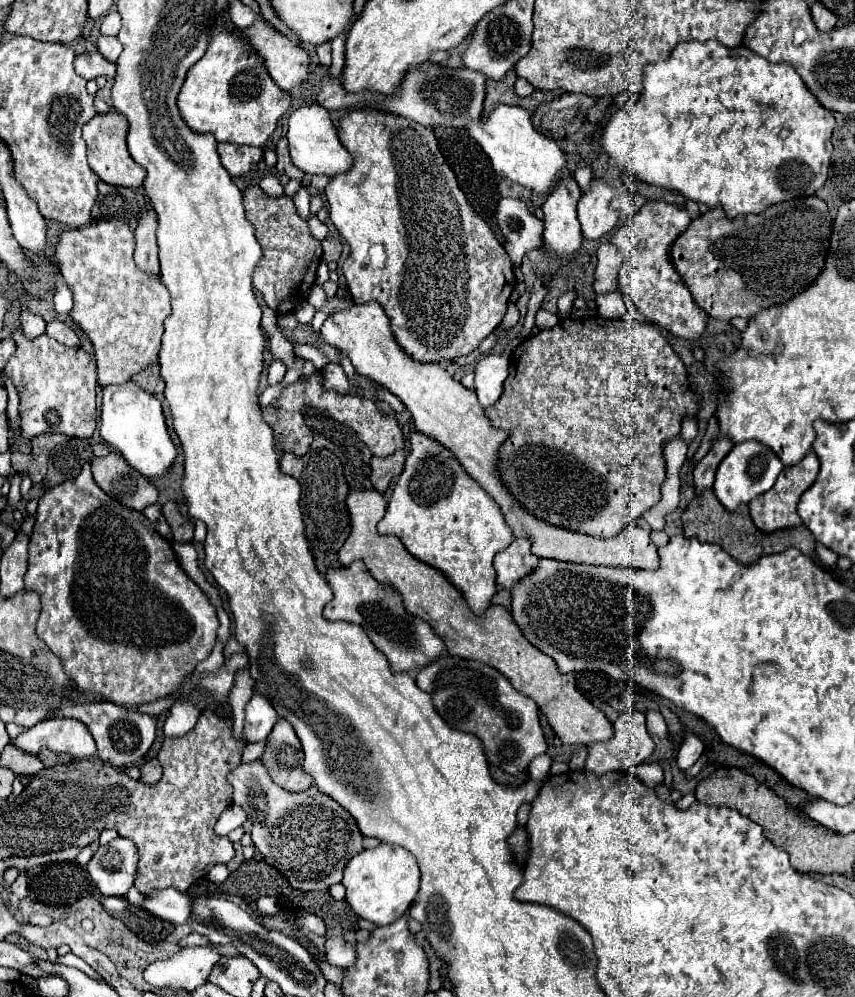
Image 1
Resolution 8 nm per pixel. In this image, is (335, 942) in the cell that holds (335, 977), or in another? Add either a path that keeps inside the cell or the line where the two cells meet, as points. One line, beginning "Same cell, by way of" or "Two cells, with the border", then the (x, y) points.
Two cells, with the border (322, 958), (323, 960), (326, 960), (330, 965), (336, 966), (337, 968), (343, 970)

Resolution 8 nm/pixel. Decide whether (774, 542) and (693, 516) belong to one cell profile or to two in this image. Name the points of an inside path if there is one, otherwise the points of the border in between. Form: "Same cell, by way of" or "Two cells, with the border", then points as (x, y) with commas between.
Same cell, by way of (734, 533)

